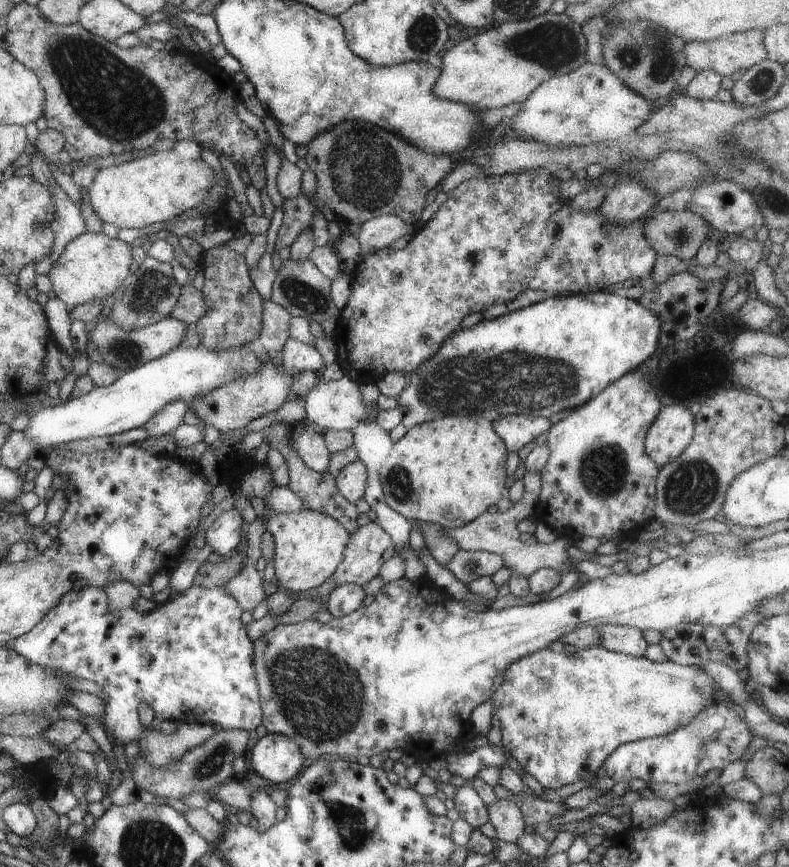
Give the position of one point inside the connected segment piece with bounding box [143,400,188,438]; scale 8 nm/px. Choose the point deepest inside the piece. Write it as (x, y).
(170, 416)

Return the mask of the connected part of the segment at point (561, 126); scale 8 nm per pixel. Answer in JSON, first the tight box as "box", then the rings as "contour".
{"box":[507,62,653,145],"contour":[[[587,62],[569,74],[552,76],[536,86],[535,90],[520,102],[519,113],[509,118],[507,135],[545,144],[588,145],[624,137],[637,130],[641,124],[645,124],[645,120],[653,114],[653,110],[651,100],[645,100],[633,90],[629,90],[605,65]]]}

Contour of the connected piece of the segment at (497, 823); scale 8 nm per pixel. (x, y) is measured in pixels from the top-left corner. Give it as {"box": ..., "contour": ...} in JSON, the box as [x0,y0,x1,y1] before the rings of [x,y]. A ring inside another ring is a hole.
{"box":[486,799,525,844],"contour":[[[497,799],[486,809],[488,821],[495,829],[496,838],[507,844],[517,843],[525,826],[518,805],[507,799]]]}

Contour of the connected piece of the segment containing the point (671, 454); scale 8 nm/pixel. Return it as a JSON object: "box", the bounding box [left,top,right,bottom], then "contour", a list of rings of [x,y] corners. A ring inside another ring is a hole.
{"box":[643,406,694,467],"contour":[[[662,406],[643,442],[645,456],[658,467],[671,462],[689,444],[694,431],[694,415],[683,406]]]}

